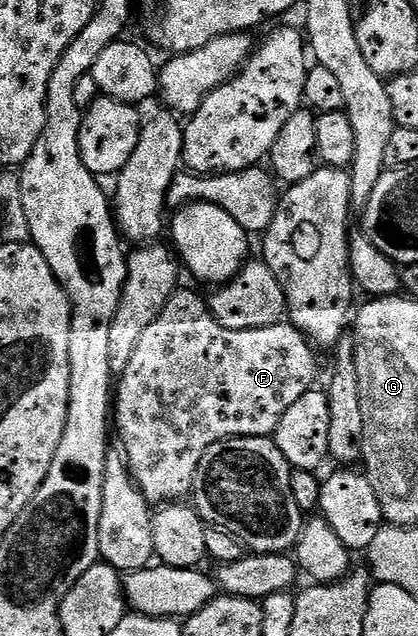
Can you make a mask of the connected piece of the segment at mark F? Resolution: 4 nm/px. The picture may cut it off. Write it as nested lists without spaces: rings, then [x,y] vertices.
[[[177,288],[168,298],[168,303],[162,308],[162,312],[142,332],[142,340],[138,340],[138,348],[134,348],[134,356],[130,356],[130,362],[124,370],[119,371],[118,381],[114,386],[114,434],[120,437],[119,445],[126,455],[128,471],[140,491],[146,496],[150,504],[176,504],[187,499],[192,492],[194,476],[198,472],[198,464],[202,464],[202,456],[206,456],[206,448],[210,444],[218,444],[227,438],[267,438],[275,435],[278,428],[278,420],[298,400],[298,396],[305,394],[307,390],[313,389],[316,378],[316,354],[308,337],[292,325],[291,321],[281,320],[273,326],[266,328],[254,328],[253,330],[231,330],[221,324],[208,308],[208,303],[202,297],[199,298],[192,290]]]

